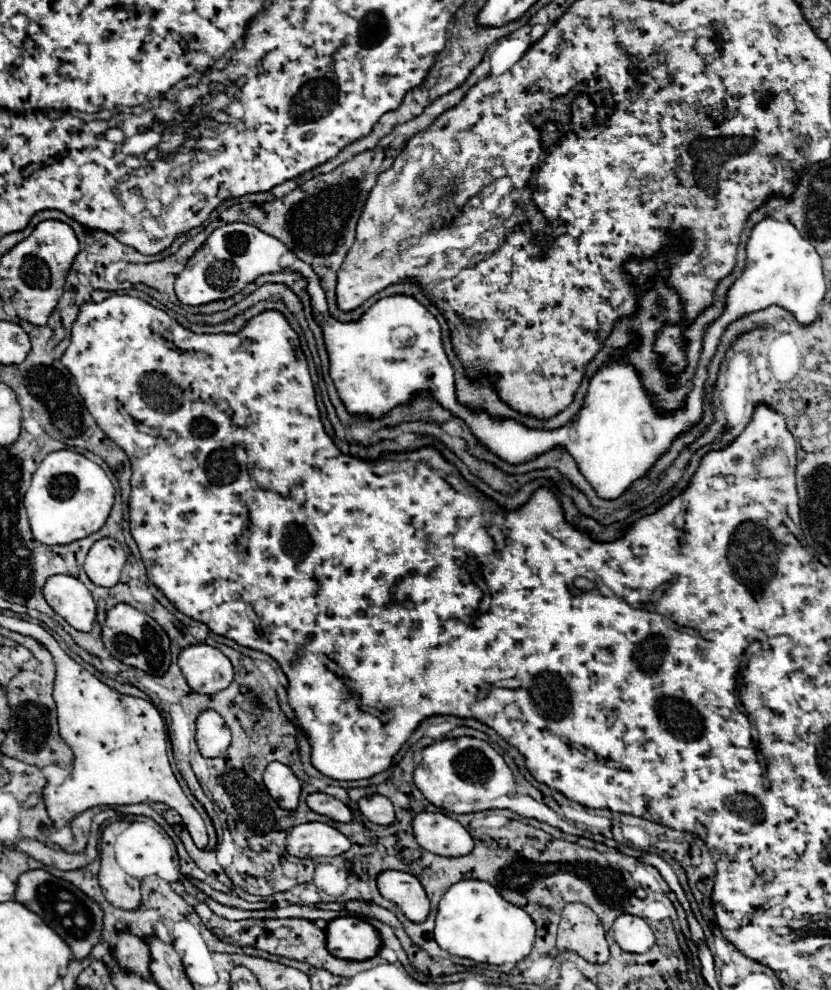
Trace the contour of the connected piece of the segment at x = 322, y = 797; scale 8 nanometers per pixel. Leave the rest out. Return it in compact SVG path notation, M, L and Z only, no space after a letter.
M322 792L310 794L308 806L310 806L310 810L328 816L334 822L350 822L352 820L352 812L346 804L342 804L334 796L328 796L328 794L322 794Z

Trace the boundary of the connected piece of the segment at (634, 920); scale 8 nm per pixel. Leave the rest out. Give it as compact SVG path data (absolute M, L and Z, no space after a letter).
M622 914L618 916L618 920L614 920L612 930L614 930L614 940L626 952L640 954L654 946L654 932L644 918Z

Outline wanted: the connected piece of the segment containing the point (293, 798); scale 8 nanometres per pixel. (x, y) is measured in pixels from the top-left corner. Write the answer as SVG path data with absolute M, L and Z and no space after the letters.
M270 762L264 772L264 786L284 810L296 810L300 798L300 780L282 762Z

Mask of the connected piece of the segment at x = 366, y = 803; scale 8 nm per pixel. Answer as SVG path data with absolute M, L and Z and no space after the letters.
M374 794L374 796L366 796L358 802L360 812L374 824L392 824L394 822L394 806L386 796Z

